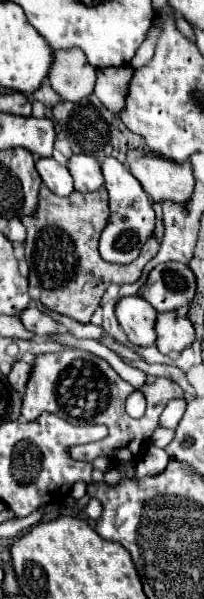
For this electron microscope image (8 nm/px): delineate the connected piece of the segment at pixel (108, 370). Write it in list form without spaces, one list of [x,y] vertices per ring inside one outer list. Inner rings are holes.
[[[62,349],[58,353],[38,355],[22,403],[22,417],[26,421],[36,419],[42,411],[50,411],[74,425],[94,425],[102,423],[110,429],[108,439],[100,443],[80,445],[68,450],[68,455],[78,461],[94,461],[96,457],[108,457],[118,463],[124,477],[134,477],[134,461],[150,443],[154,429],[158,427],[158,417],[172,397],[184,397],[184,391],[170,379],[154,379],[154,383],[144,383],[140,391],[146,395],[148,409],[142,419],[132,419],[126,413],[126,397],[134,391],[104,359],[82,351],[82,349]]]

